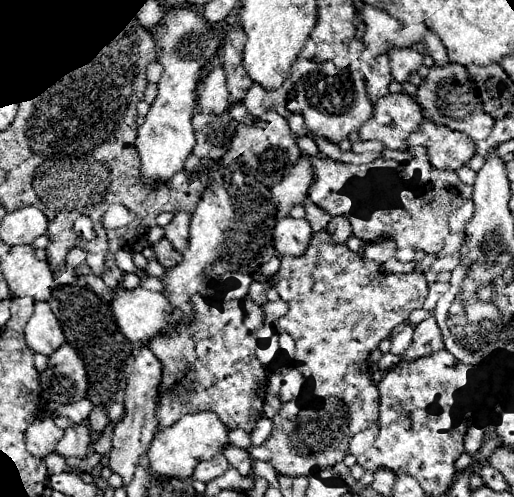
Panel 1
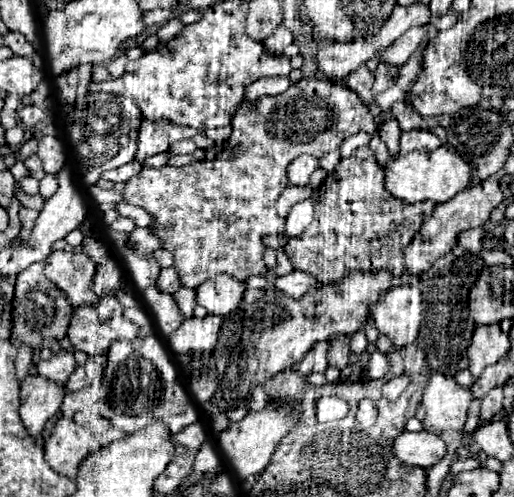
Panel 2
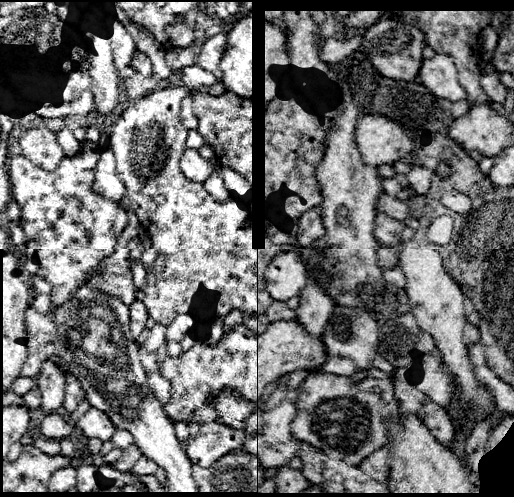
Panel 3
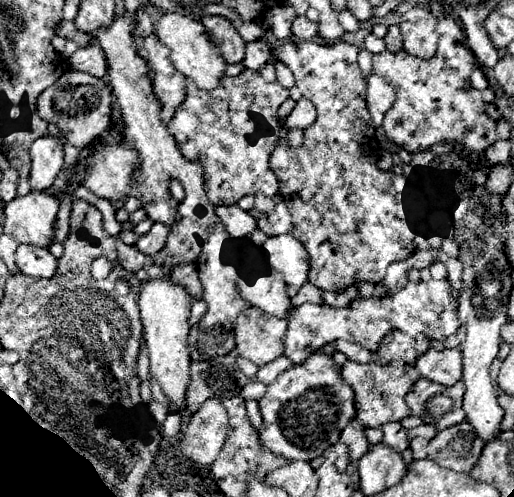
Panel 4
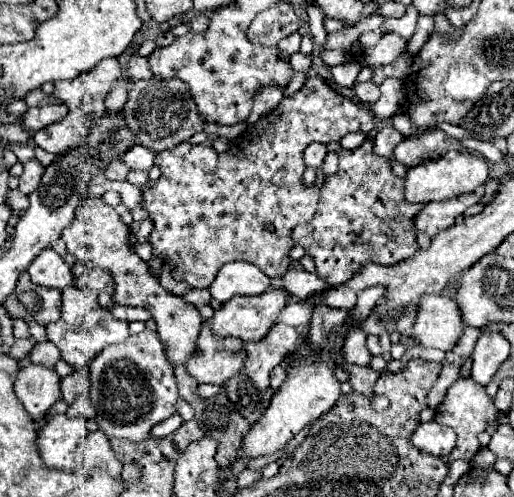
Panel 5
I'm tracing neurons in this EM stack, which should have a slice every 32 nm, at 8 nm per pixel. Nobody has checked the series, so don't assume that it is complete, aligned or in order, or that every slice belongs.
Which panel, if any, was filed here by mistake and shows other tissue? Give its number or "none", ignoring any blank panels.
none

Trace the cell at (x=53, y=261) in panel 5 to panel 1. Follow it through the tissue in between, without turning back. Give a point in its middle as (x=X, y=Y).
(x=446, y=149)

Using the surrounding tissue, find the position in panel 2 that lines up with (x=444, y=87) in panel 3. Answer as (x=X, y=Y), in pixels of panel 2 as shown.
(x=477, y=355)

